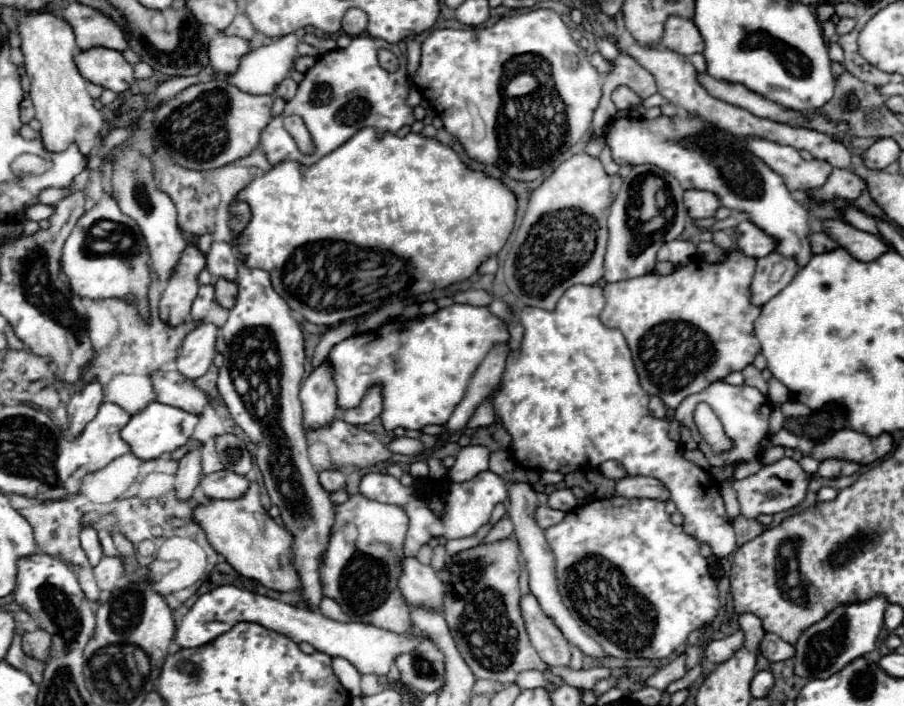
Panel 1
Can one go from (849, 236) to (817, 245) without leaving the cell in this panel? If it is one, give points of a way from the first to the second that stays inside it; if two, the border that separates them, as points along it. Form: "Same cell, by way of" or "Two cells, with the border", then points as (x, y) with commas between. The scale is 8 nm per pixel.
Two cells, with the border (820, 229), (823, 230), (823, 233), (837, 241), (840, 248)

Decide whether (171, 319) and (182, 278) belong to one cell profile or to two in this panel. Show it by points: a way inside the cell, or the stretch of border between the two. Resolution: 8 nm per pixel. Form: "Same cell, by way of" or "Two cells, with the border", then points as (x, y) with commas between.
Same cell, by way of (177, 299)

